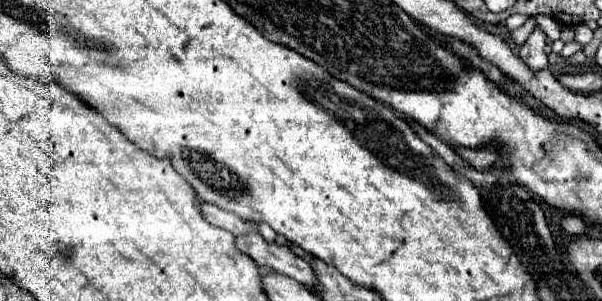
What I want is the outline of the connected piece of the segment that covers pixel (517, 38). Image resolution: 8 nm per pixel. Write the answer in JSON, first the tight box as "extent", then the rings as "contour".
{"extent":[511,18,537,46],"contour":[[[529,18],[521,28],[517,28],[517,30],[513,30],[511,32],[511,38],[513,38],[513,42],[517,44],[517,46],[523,46],[523,42],[529,38],[529,34],[531,34],[531,30],[535,30],[537,28],[537,22],[535,22],[535,18]]]}

